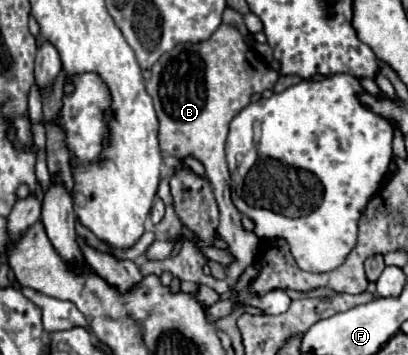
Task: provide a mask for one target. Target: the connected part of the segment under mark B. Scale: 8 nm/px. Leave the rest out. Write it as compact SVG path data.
M220 25L204 43L180 43L172 51L164 53L152 65L152 77L146 83L146 91L154 99L156 117L160 121L160 149L174 157L190 155L206 169L206 177L220 211L218 233L228 243L228 251L236 259L228 267L228 279L232 281L236 281L240 273L256 261L260 241L254 233L242 229L242 213L230 199L230 171L224 155L228 125L250 103L254 93L272 89L276 81L278 73L258 59L240 31L236 27Z

